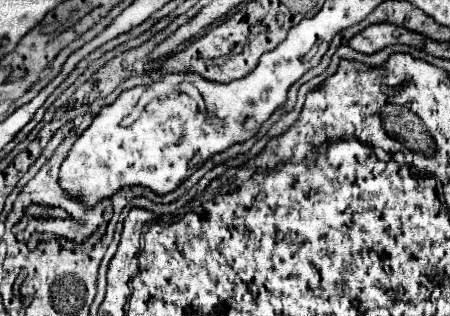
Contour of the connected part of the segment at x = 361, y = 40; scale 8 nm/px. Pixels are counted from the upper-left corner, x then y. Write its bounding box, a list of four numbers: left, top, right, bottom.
[348,24,416,54]

